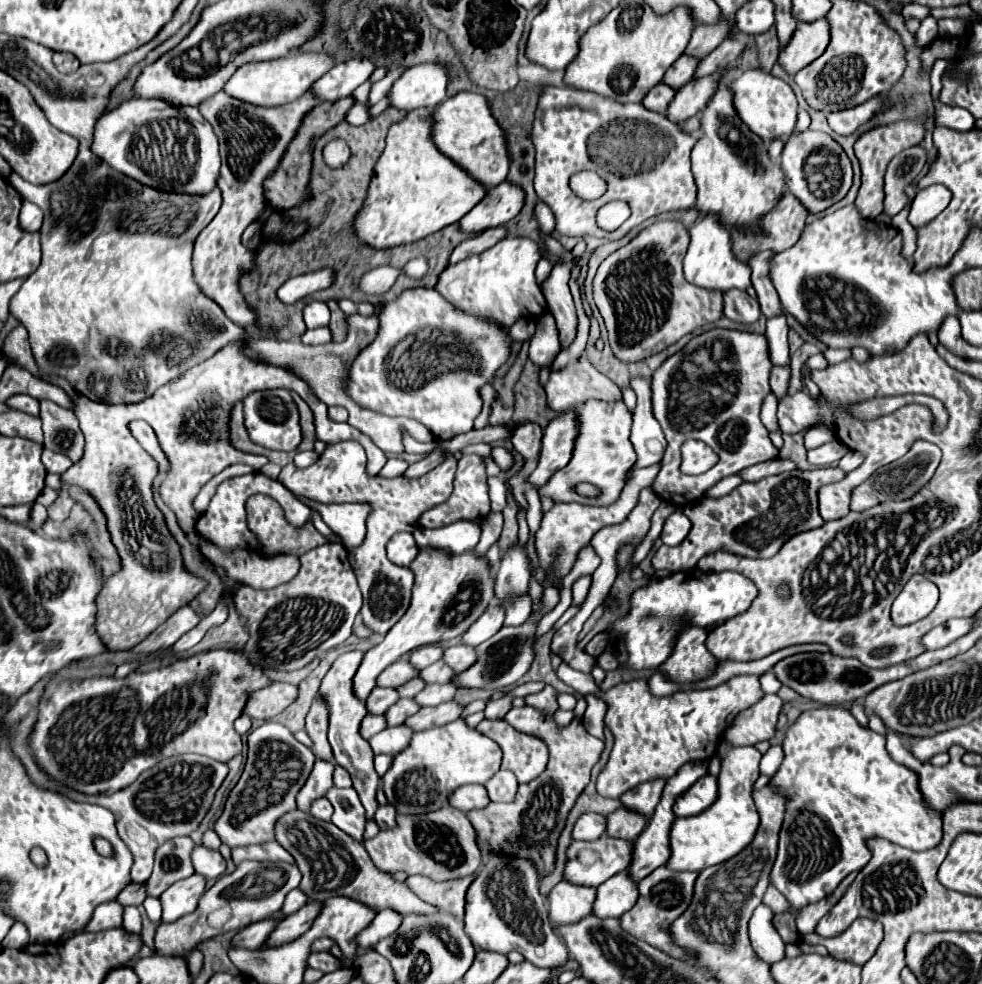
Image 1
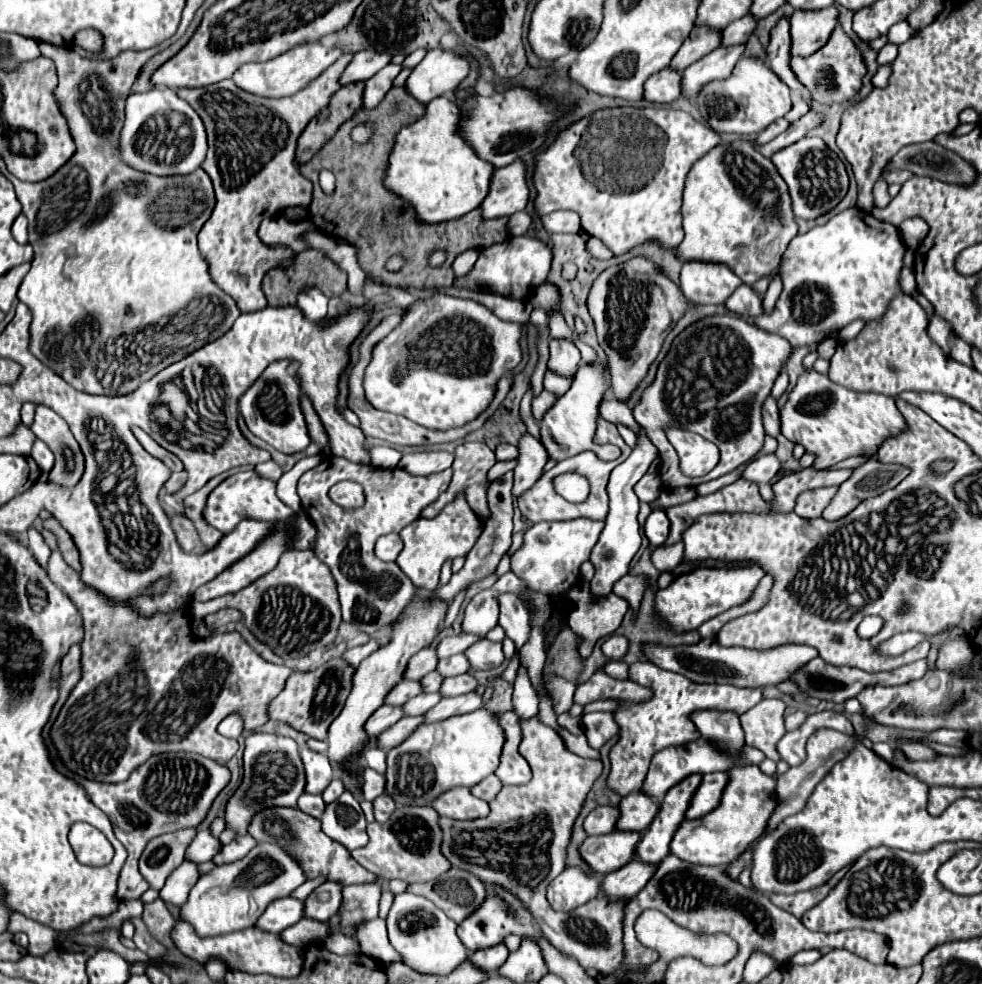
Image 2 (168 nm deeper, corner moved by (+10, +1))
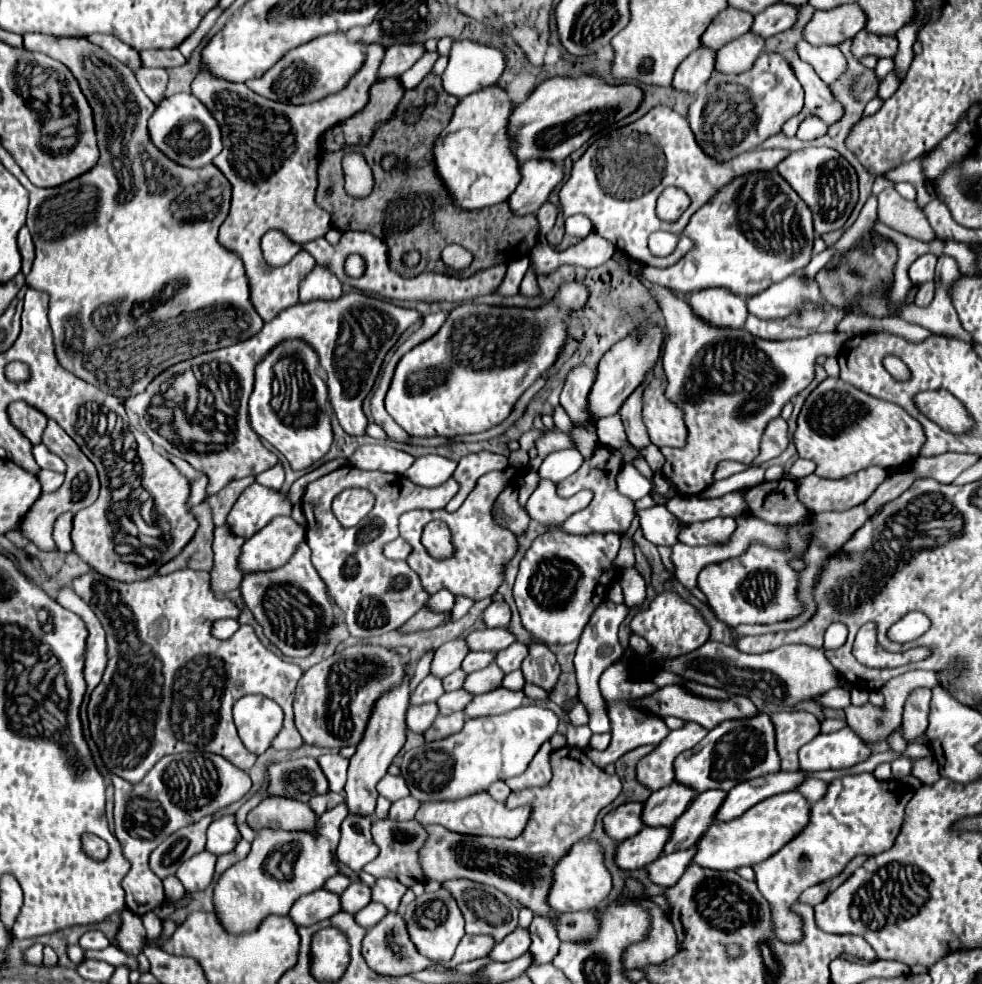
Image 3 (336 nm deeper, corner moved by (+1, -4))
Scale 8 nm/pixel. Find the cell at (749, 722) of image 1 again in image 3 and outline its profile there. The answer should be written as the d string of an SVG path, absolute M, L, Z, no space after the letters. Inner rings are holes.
M775 712L771 720L775 722L781 770L797 770L797 750L819 734L819 720L809 712Z

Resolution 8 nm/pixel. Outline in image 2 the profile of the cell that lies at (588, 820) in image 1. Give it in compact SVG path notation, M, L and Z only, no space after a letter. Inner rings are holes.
M598 807L584 819L586 835L604 835L610 833L618 821L618 807Z

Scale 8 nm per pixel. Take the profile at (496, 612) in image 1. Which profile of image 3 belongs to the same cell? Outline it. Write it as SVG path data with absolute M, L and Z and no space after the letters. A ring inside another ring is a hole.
M491 602L485 612L483 612L483 620L487 624L487 628L503 628L509 624L511 620L511 608L507 606L507 602Z

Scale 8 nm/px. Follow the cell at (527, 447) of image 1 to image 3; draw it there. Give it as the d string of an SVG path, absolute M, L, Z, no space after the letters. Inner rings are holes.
M541 480L537 490L527 500L527 512L543 528L559 528L565 518L569 518L577 510L583 510L591 502L591 498L593 494L589 490L581 490L567 499L559 498L555 494L553 482Z

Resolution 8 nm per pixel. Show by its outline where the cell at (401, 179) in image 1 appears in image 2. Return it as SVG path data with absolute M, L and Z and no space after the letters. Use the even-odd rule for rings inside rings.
M438 97L426 105L422 117L396 133L394 147L390 149L384 187L396 197L410 203L420 223L434 225L458 219L480 207L488 195L488 185L494 169L456 135L458 115L458 105L450 103L444 97ZM444 123L452 127L452 135L444 135Z

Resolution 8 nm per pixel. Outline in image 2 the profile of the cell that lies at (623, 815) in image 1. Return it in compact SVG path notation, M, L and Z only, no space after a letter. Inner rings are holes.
M630 793L620 801L620 819L616 829L620 831L644 831L654 819L658 805L644 793Z

